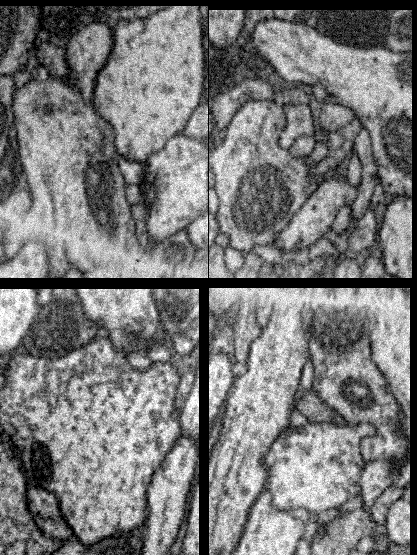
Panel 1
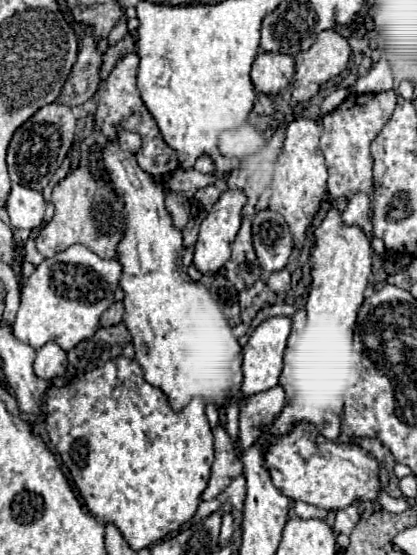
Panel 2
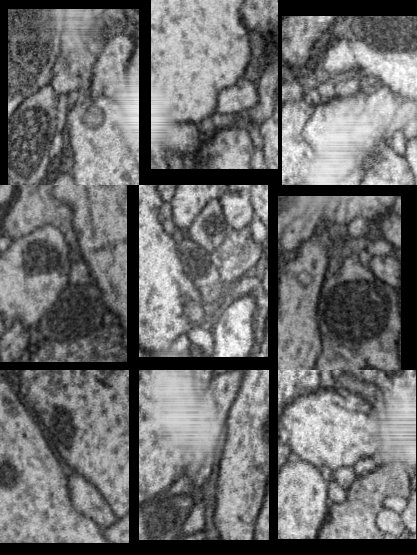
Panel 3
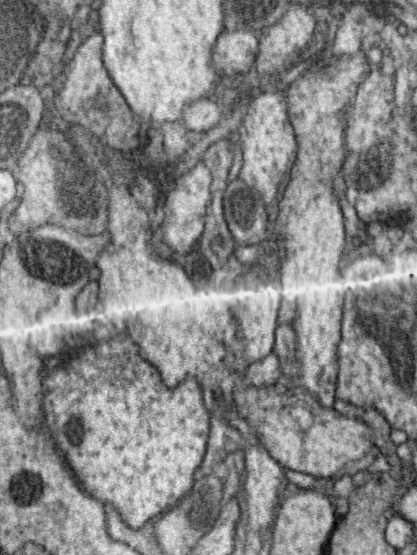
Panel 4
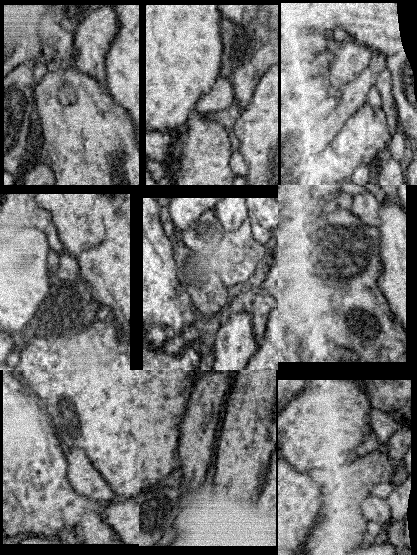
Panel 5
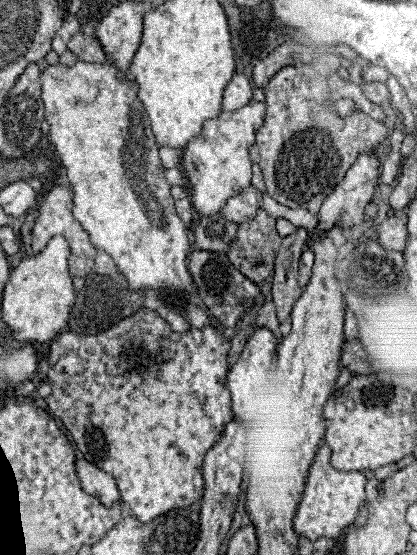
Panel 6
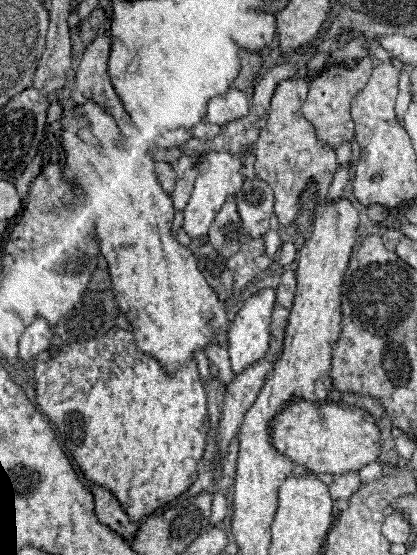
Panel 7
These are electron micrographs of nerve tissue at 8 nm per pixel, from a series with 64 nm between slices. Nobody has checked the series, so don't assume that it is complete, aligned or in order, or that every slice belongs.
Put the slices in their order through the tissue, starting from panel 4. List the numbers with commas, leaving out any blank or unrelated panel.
4, 2, 7, 3, 5, 1, 6

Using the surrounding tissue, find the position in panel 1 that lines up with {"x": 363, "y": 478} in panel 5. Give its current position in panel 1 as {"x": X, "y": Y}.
{"x": 345, "y": 531}

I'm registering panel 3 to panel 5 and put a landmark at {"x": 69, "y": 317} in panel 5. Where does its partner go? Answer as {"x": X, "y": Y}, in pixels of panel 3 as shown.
{"x": 80, "y": 317}

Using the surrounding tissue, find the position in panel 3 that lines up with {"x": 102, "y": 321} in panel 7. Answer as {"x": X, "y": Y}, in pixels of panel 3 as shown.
{"x": 84, "y": 319}

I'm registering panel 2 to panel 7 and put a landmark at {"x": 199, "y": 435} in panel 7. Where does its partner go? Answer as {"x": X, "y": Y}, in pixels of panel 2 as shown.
{"x": 206, "y": 468}

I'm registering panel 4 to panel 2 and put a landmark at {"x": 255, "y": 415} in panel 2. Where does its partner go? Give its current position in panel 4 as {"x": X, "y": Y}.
{"x": 250, "y": 388}

